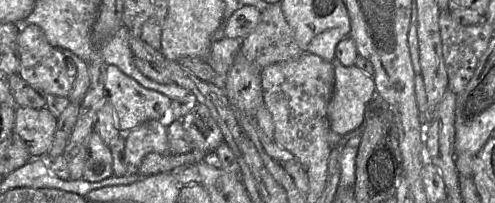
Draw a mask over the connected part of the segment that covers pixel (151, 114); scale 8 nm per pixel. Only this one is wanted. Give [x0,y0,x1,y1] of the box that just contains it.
[104,64,172,134]

